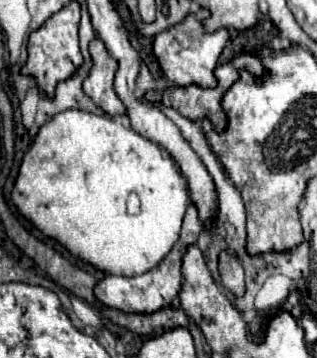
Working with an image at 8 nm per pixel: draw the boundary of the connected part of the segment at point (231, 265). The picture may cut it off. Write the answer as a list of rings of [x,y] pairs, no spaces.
[[[220,252],[218,256],[218,270],[224,288],[228,288],[236,298],[244,294],[244,270],[238,258],[230,258],[226,252]]]

